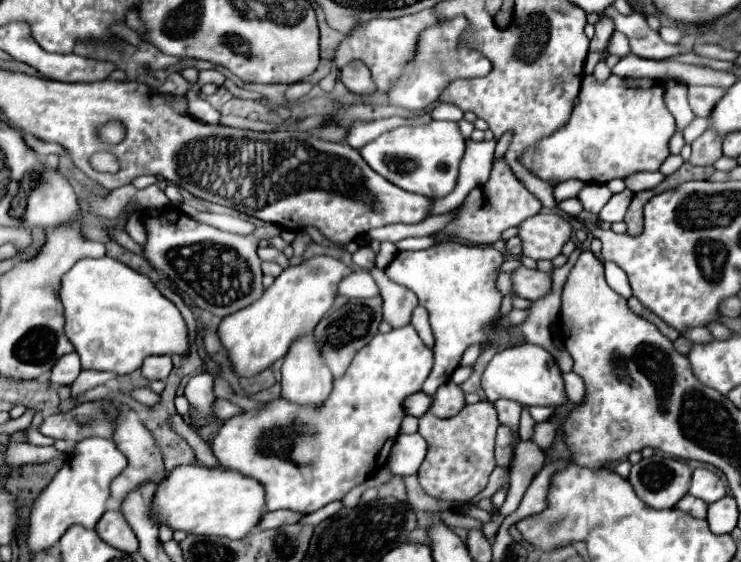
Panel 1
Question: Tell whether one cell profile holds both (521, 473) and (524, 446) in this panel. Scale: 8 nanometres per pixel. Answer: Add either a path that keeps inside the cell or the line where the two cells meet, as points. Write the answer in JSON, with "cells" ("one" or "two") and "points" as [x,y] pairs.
{"cells":"one","points":[[522,460]]}

